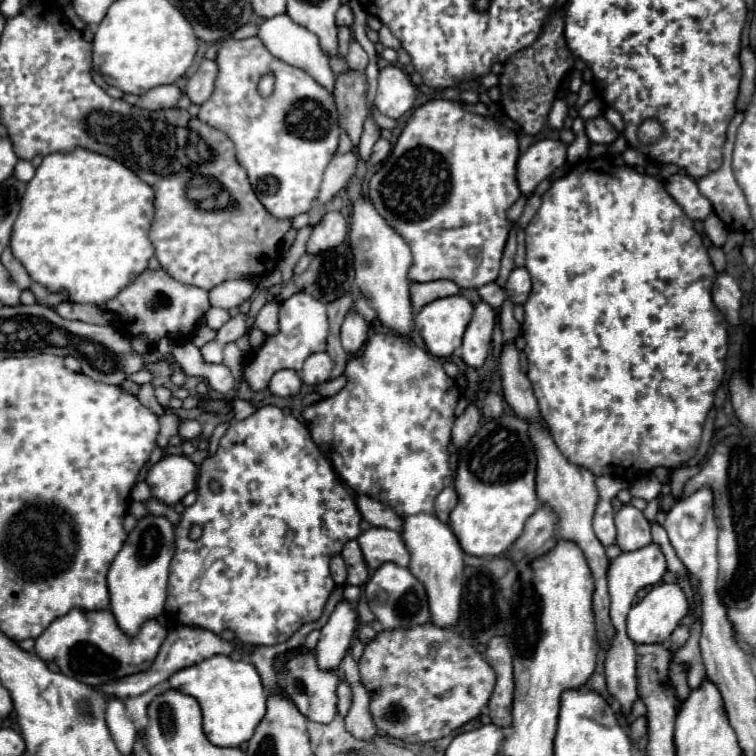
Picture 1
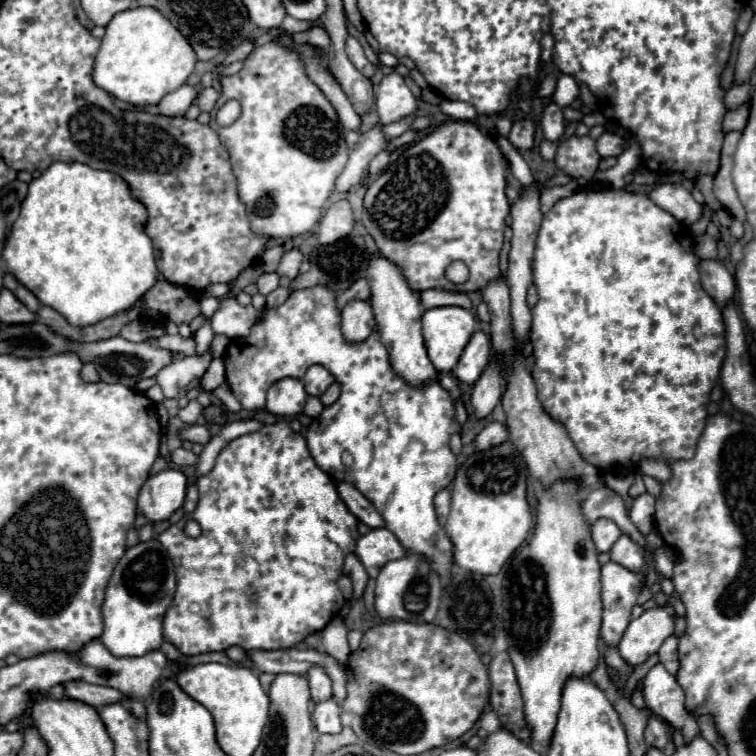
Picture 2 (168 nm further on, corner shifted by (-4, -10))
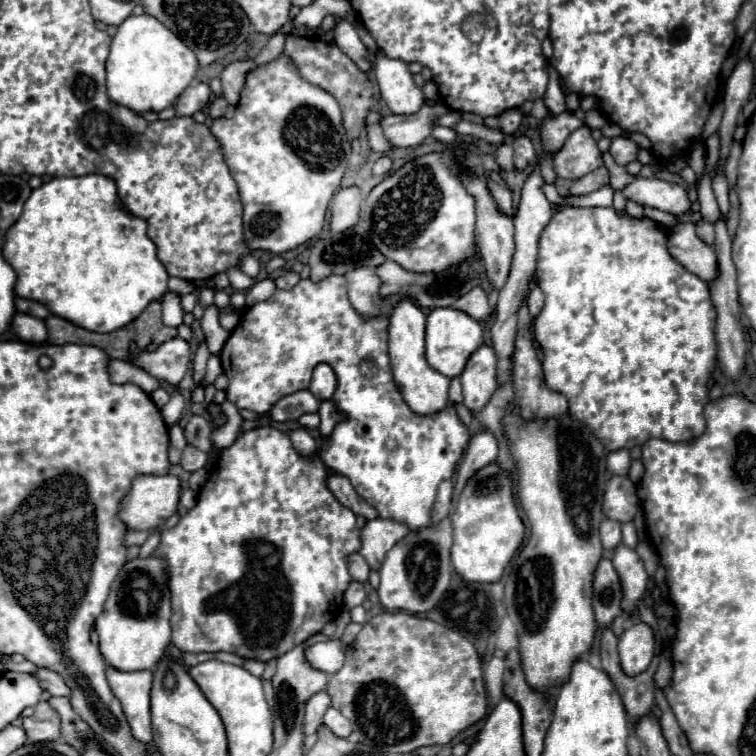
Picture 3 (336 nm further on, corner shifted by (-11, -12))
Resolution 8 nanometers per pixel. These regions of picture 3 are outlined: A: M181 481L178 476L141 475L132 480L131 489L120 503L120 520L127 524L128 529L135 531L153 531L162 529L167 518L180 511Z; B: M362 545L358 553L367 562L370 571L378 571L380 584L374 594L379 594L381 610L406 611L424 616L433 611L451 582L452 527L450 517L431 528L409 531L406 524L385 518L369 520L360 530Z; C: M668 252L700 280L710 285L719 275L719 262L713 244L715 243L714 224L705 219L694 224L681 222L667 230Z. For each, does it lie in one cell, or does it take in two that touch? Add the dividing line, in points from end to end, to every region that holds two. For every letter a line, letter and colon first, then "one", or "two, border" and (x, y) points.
A: one
B: two, border (410, 531), (386, 554), (378, 570)
C: two, border (696, 224), (695, 232), (712, 247)

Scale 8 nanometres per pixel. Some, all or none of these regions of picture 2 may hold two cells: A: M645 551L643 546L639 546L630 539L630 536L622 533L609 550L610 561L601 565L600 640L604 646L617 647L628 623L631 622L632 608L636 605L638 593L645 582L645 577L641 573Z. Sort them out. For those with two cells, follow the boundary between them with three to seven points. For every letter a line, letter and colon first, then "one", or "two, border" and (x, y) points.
A: two, border (610, 561), (615, 561), (632, 571), (640, 573)

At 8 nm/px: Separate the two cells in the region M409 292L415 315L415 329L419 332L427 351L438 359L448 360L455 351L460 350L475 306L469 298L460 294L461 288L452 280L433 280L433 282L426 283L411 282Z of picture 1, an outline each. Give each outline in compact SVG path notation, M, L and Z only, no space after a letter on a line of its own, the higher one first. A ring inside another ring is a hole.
M433 280L433 282L411 282L410 297L413 314L416 315L426 304L431 304L439 298L447 298L461 292L461 288L454 284L452 280Z
M460 293L447 298L439 298L431 304L426 304L418 314L415 315L414 324L416 331L419 332L427 351L432 356L441 360L448 358L457 350L460 350L463 336L468 323L472 319L475 306L469 298L462 296Z

